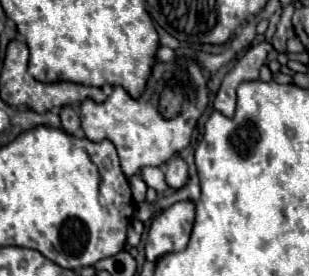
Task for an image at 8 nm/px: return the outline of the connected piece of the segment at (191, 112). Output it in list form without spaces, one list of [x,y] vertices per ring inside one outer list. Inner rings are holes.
[[[177,59],[173,63],[157,61],[149,77],[149,83],[139,99],[131,99],[121,87],[115,87],[113,93],[107,97],[107,101],[101,105],[93,103],[91,99],[85,99],[81,103],[79,117],[85,137],[89,141],[105,141],[105,139],[111,141],[119,153],[125,177],[141,175],[141,169],[149,165],[161,167],[173,155],[177,155],[189,145],[197,119],[207,107],[207,93],[209,93],[207,81],[209,73],[203,71],[195,63],[195,59],[189,61]],[[163,97],[179,99],[179,109],[175,109],[175,113],[171,111],[165,113]]]

